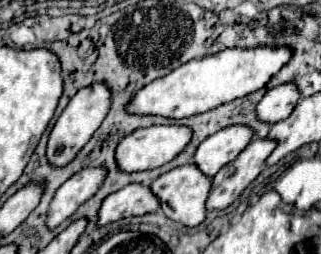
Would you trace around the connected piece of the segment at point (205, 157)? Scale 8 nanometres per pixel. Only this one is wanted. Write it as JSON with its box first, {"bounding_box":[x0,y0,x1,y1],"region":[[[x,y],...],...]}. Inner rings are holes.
{"bounding_box":[193,126,253,178],"region":[[[229,126],[207,136],[195,150],[193,162],[207,176],[213,178],[225,164],[235,160],[251,142],[253,132],[247,126]]]}

